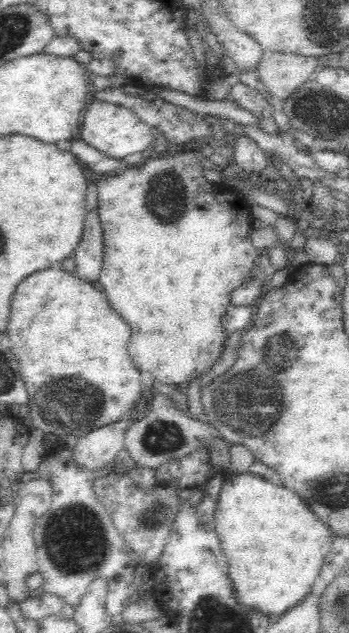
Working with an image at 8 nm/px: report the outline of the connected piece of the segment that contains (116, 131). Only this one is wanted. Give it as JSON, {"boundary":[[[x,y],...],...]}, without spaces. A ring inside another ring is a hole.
{"boundary":[[[95,100],[86,107],[83,115],[81,139],[101,153],[123,160],[131,153],[141,153],[152,143],[152,131],[133,111],[114,103]]]}

